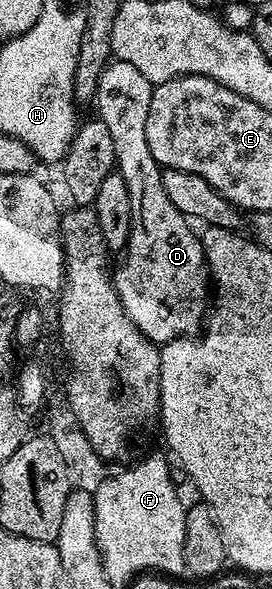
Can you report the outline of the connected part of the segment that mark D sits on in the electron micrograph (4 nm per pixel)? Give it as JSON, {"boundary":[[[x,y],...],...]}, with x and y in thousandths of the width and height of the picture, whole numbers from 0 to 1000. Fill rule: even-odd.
{"boundary":[[[540,236],[529,238],[537,260],[537,289],[500,285],[500,299],[485,299],[485,312],[471,317],[478,329],[478,357],[485,358],[485,389],[471,406],[471,419],[449,430],[441,450],[423,450],[412,475],[426,480],[426,497],[463,526],[463,533],[522,560],[537,574],[599,587],[625,577],[658,577],[665,570],[702,570],[739,562],[772,523],[765,489],[772,491],[772,463],[750,440],[750,409],[732,399],[706,396],[710,382],[695,368],[673,367],[610,336],[588,316],[592,287],[551,258]]]}

